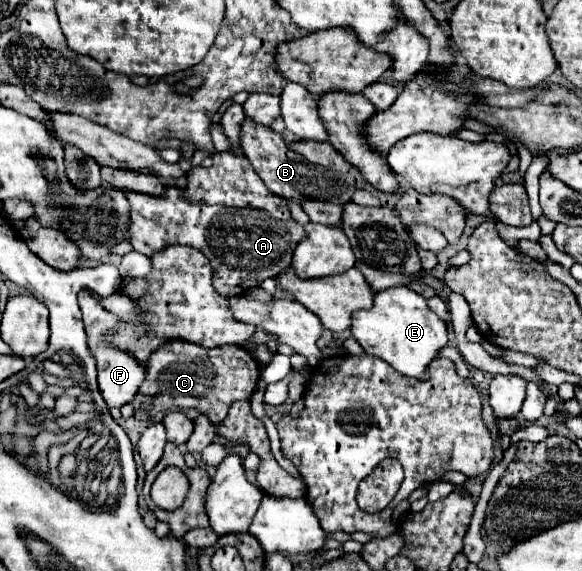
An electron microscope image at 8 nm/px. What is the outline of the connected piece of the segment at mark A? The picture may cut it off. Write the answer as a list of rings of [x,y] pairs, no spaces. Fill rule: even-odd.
[[[233,152],[213,154],[213,166],[209,168],[193,166],[187,174],[185,188],[171,186],[167,188],[165,196],[141,196],[137,192],[129,192],[127,198],[131,202],[129,232],[133,249],[149,258],[171,244],[187,244],[203,250],[213,268],[213,286],[217,294],[225,298],[241,296],[249,288],[259,286],[263,280],[281,274],[289,266],[295,246],[305,238],[305,230],[303,226],[297,230],[297,222],[291,218],[285,198],[273,196],[249,160],[239,158]]]

